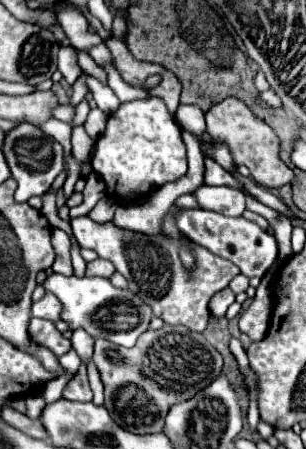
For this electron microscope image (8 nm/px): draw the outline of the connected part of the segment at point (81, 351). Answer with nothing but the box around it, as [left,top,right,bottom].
[72,329,94,365]

